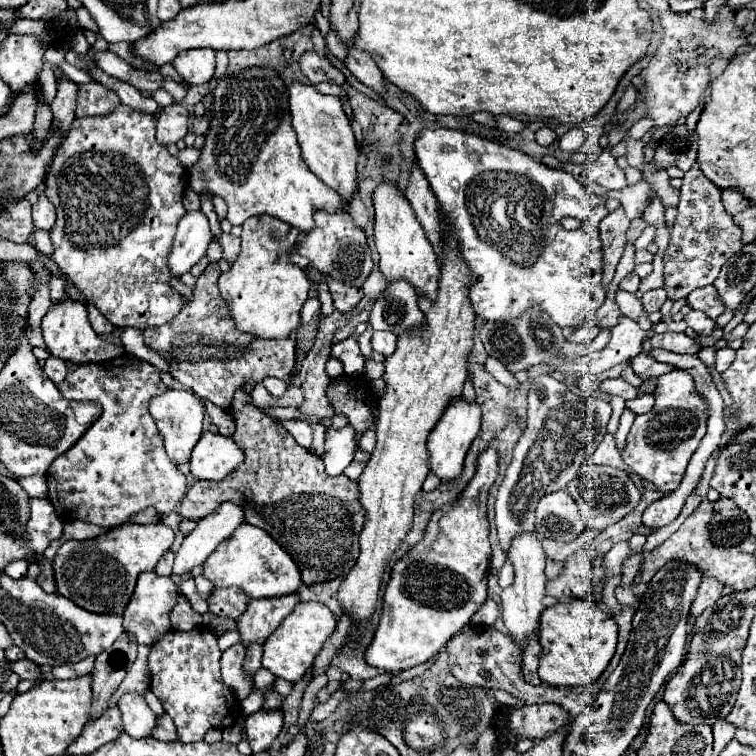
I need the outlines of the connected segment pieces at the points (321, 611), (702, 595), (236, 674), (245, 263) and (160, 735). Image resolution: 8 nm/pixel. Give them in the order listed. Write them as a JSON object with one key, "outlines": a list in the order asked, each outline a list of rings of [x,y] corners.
{"outlines":[[[[314,601],[298,603],[294,611],[280,623],[280,627],[266,639],[262,667],[270,669],[276,677],[296,683],[312,669],[314,657],[320,653],[326,639],[334,633],[336,623],[338,623],[336,617],[324,603],[314,603]]],[[[704,577],[700,583],[696,603],[692,603],[692,615],[698,617],[706,607],[712,607],[712,603],[716,603],[722,597],[722,589],[724,589],[722,581],[718,581],[714,577]]],[[[242,643],[232,645],[222,655],[222,681],[238,695],[238,699],[246,699],[252,691],[252,679],[248,679],[242,671],[244,657],[246,657],[246,647]]],[[[254,215],[242,223],[242,251],[230,271],[218,279],[220,295],[240,331],[260,339],[286,339],[298,329],[300,311],[308,301],[310,289],[306,273],[288,261],[298,233],[270,215]]],[[[168,715],[158,717],[158,725],[156,725],[156,731],[152,731],[152,737],[160,741],[168,741],[168,743],[178,741],[178,731],[176,731],[174,721]]]]}

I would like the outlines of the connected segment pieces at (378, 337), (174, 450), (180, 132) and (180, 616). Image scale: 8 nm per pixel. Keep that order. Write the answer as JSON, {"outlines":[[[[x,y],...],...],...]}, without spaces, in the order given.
{"outlines":[[[[374,331],[372,347],[374,347],[374,351],[388,357],[388,353],[394,353],[394,349],[396,349],[396,335],[392,335],[390,331]]],[[[168,389],[166,393],[156,395],[150,401],[150,415],[152,415],[158,431],[164,437],[168,457],[176,465],[190,461],[190,453],[202,435],[202,419],[204,419],[202,399],[198,395],[194,395],[192,391],[186,391],[186,389]]],[[[174,103],[170,107],[160,109],[158,127],[156,127],[156,141],[164,147],[176,145],[188,133],[188,111],[184,105]]],[[[180,595],[178,603],[174,605],[174,609],[170,613],[170,625],[176,631],[192,631],[198,625],[198,617],[202,617],[202,615],[192,609],[186,595]]]]}

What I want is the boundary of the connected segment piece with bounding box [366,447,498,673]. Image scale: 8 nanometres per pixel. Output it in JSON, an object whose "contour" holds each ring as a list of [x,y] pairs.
{"contour":[[[488,447],[478,457],[476,475],[468,483],[468,487],[462,491],[460,499],[456,503],[444,505],[440,511],[436,511],[426,527],[426,535],[420,543],[416,543],[392,569],[392,579],[384,593],[384,607],[380,615],[378,629],[374,633],[374,639],[366,651],[368,663],[376,665],[378,669],[384,669],[388,673],[400,673],[406,669],[412,669],[420,663],[426,663],[432,659],[446,641],[458,633],[462,627],[466,627],[472,619],[472,615],[482,607],[486,601],[486,573],[490,565],[490,523],[488,523],[488,491],[494,485],[498,475],[498,453],[496,449]]]}

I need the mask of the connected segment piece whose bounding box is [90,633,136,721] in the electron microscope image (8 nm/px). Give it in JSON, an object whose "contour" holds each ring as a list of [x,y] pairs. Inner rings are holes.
{"contour":[[[124,633],[108,651],[96,657],[96,667],[92,671],[92,715],[90,721],[96,721],[106,709],[110,697],[116,693],[118,685],[126,677],[126,667],[136,659],[136,639]]]}

